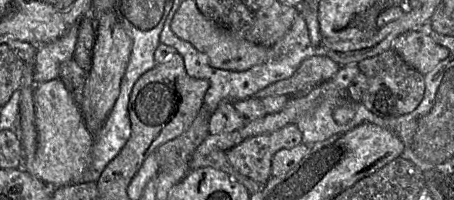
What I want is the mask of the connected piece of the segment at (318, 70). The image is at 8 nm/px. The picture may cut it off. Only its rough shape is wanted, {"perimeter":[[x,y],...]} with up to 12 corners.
{"perimeter":[[326,55],[307,58],[290,78],[253,97],[307,93],[340,67]]}

